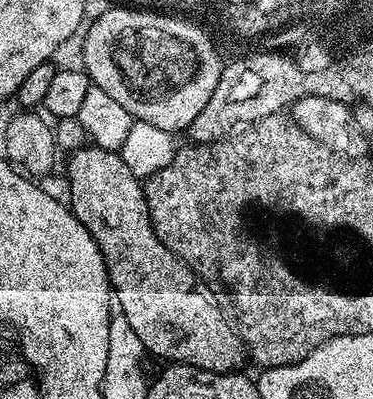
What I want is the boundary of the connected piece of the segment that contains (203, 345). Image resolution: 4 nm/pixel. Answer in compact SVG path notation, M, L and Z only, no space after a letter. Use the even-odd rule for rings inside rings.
M88 145L80 151L70 152L65 168L67 188L71 194L69 209L85 225L85 229L93 237L97 249L107 266L107 276L111 282L114 302L118 314L129 321L129 326L141 337L141 345L148 356L156 355L159 359L167 359L168 364L184 363L197 369L225 373L238 372L245 363L245 348L238 330L232 320L219 312L219 307L206 295L206 290L198 291L191 284L193 272L186 263L180 261L167 246L157 237L151 224L147 198L143 192L143 183L125 165L119 151L106 151L94 145Z

